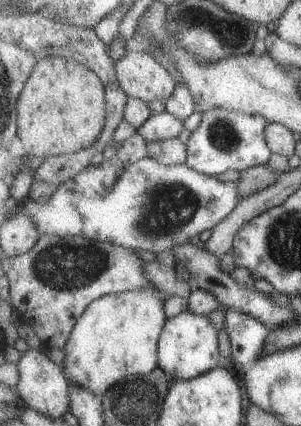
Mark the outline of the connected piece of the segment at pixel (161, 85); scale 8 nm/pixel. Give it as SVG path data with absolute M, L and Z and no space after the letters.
M131 51L116 64L118 83L130 97L165 101L174 93L175 78L147 51Z

